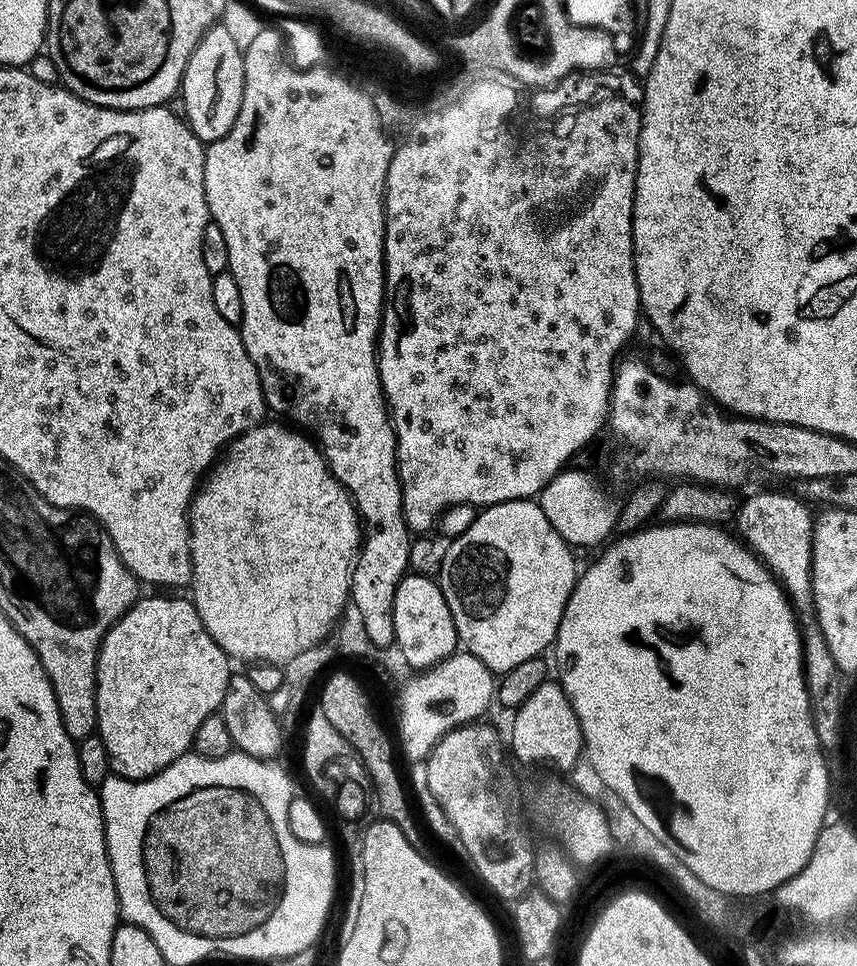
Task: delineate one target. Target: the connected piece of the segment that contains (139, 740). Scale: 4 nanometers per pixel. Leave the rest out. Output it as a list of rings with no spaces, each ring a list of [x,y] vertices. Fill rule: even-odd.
[[[137,599],[105,634],[96,659],[96,727],[113,773],[125,780],[147,780],[185,755],[198,726],[221,707],[230,677],[228,664],[229,656],[210,638],[191,599]]]

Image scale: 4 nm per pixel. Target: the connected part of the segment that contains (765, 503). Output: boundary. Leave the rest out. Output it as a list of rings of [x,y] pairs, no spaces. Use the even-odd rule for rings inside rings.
[[[756,492],[748,501],[741,503],[736,509],[734,517],[735,531],[739,539],[743,540],[772,571],[772,575],[780,581],[781,588],[788,593],[789,600],[797,609],[812,608],[812,530],[814,514],[806,514],[809,507],[799,496],[788,492]]]

